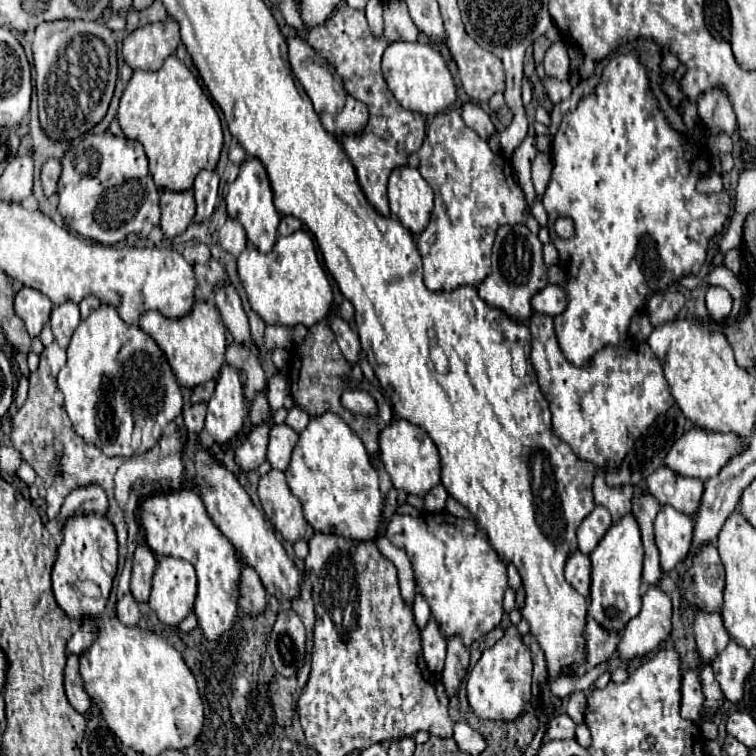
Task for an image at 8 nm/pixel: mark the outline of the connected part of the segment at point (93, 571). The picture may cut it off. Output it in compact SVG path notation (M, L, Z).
M83 513L69 517L63 527L63 541L53 565L53 593L59 607L75 621L105 611L117 573L117 533L105 515Z

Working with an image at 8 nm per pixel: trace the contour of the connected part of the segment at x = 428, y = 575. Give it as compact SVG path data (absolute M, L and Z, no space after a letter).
M425 513L421 517L409 517L409 515L393 515L391 523L387 525L387 539L395 547L403 547L407 555L411 557L413 569L415 569L415 583L417 591L425 595L431 613L441 623L441 629L445 637L461 635L461 639L471 645L481 635L489 633L501 623L503 617L503 593L507 589L507 567L501 561L501 557L491 549L489 541L478 541L471 534L471 521L457 519L451 513Z

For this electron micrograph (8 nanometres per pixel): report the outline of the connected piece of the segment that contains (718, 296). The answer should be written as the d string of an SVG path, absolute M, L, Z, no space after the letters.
M709 287L707 291L707 311L715 321L725 319L731 313L733 297L723 287Z

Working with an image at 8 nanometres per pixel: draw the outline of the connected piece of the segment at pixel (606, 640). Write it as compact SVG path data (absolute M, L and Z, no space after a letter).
M587 619L587 625L583 629L583 639L585 639L585 655L581 663L571 665L567 671L573 677L585 675L587 671L591 671L593 667L597 667L599 663L607 661L611 657L611 653L617 647L619 637L613 633L607 633L605 629L601 629L593 619Z

